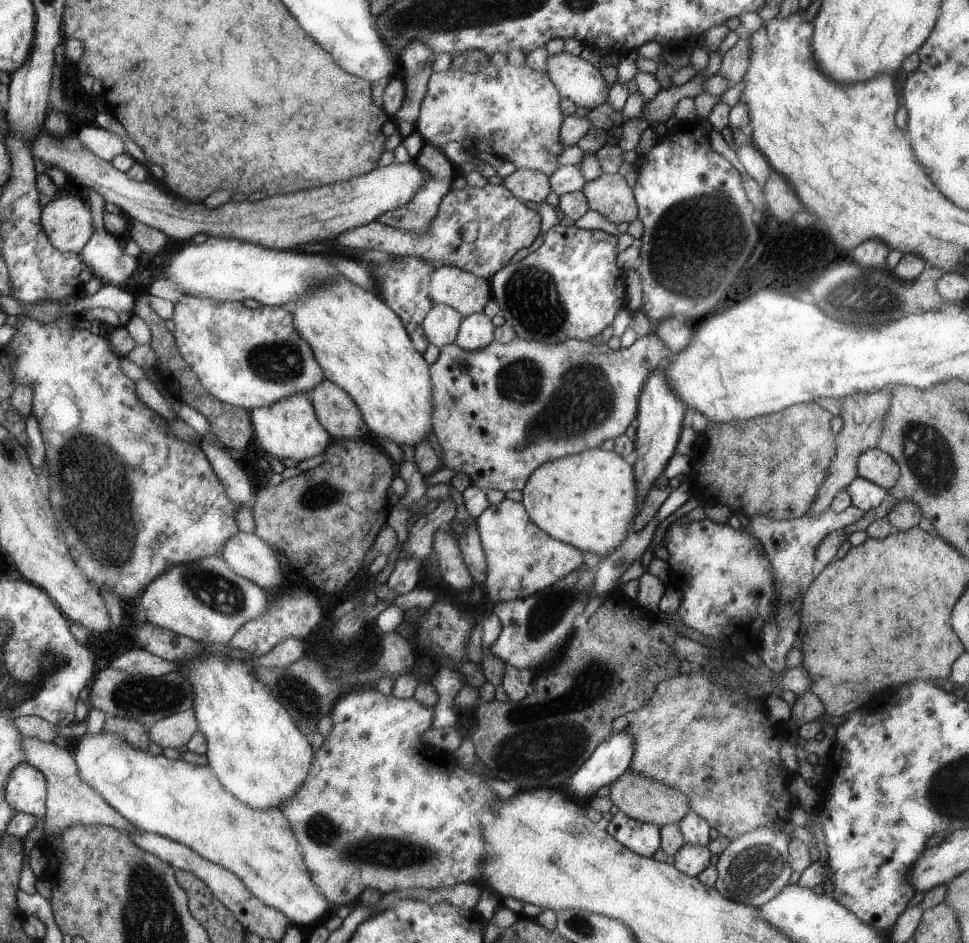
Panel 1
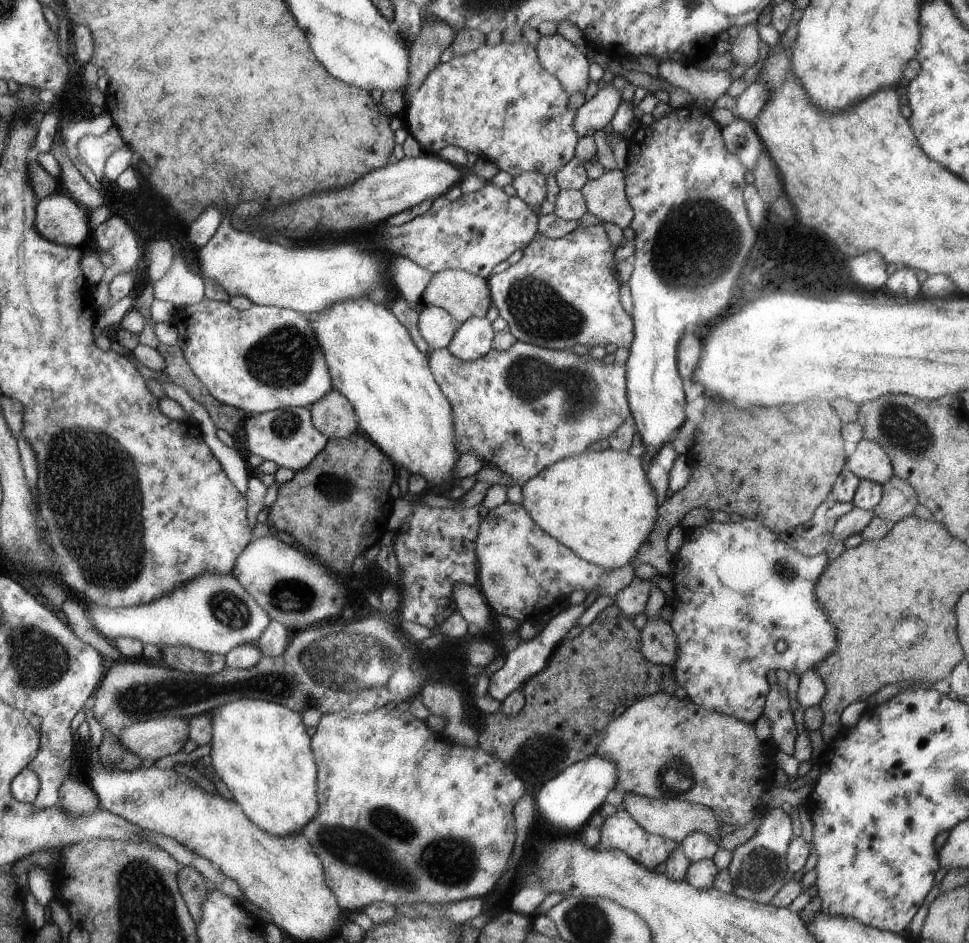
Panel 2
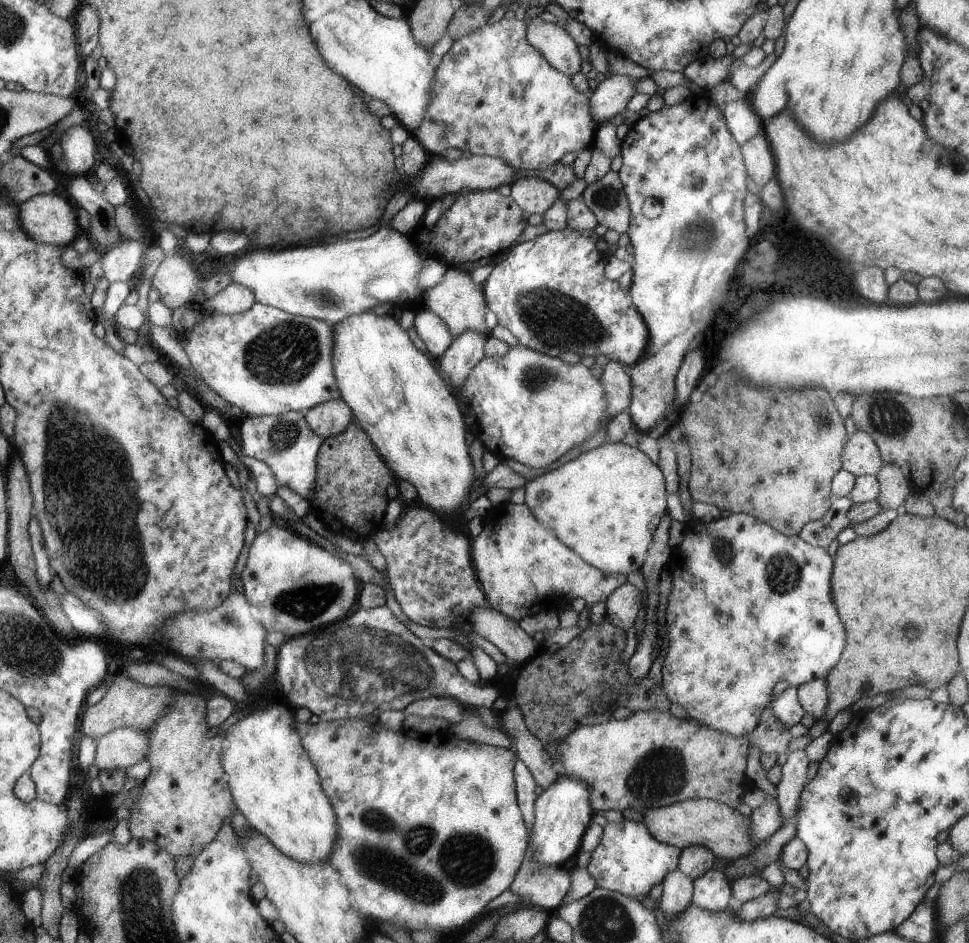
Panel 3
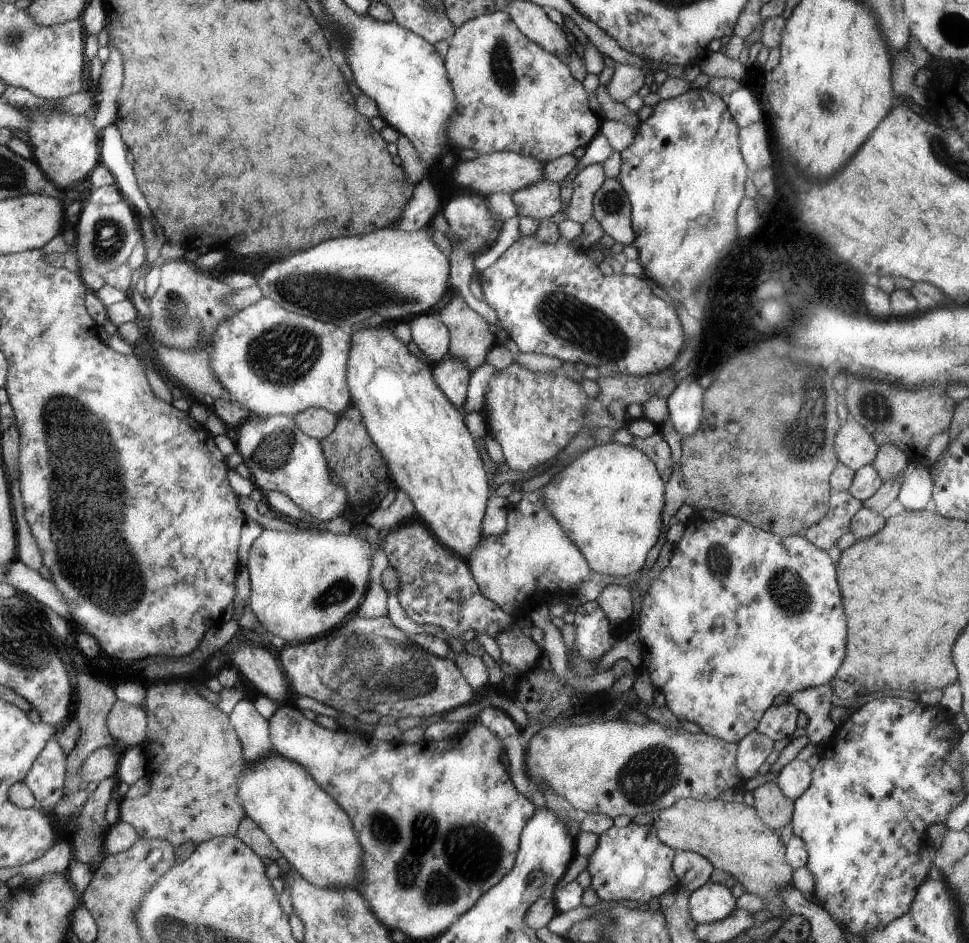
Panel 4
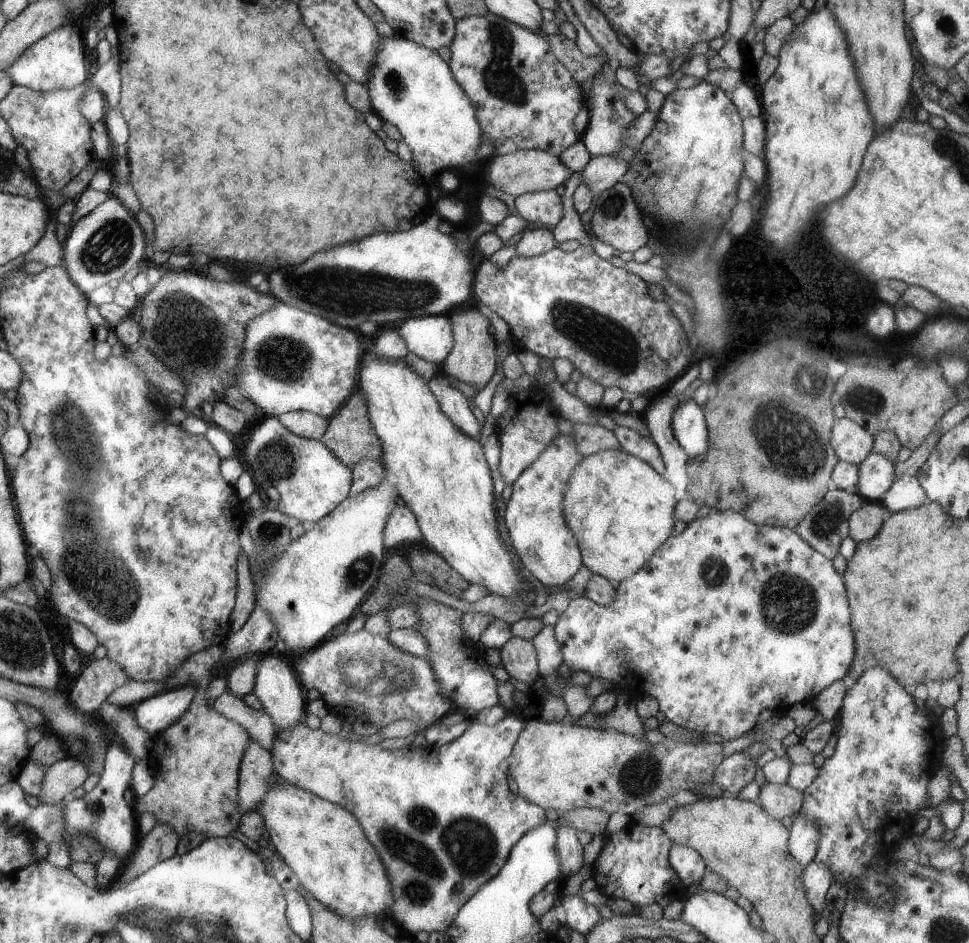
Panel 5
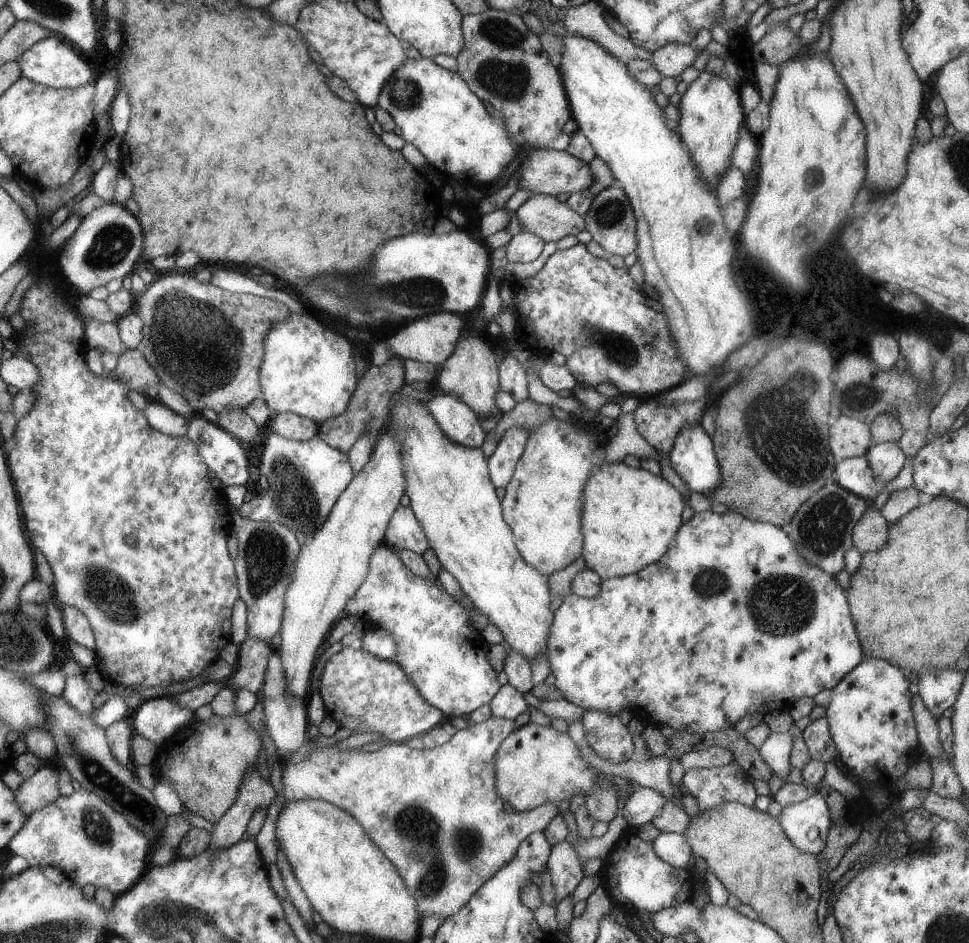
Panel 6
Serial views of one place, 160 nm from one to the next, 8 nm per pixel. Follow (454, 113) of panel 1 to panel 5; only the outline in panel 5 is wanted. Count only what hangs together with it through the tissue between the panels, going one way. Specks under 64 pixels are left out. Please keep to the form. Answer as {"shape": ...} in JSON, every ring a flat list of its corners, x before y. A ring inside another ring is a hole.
{"shape":[[489,11,487,16,465,17,458,22,450,52,451,72,475,104,484,137,492,140,495,155,539,149,560,157,566,148,581,140,581,134,574,130,574,118,583,107,581,86,556,59,546,37]]}

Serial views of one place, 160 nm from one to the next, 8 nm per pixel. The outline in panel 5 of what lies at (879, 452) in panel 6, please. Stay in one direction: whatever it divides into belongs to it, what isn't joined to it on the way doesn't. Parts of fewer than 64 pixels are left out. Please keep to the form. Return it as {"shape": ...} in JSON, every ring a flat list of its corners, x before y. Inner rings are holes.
{"shape":[[872,452,860,465,857,494,864,501,882,501,896,479,897,462]]}

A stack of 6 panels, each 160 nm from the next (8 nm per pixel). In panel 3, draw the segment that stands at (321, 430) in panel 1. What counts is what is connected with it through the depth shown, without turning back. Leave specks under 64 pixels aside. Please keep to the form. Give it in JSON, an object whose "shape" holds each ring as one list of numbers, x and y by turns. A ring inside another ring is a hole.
{"shape":[[290,411,279,415,257,417,248,415,248,418,240,425,240,432,240,446,242,448,239,450,239,454,262,460,272,469,279,486,289,486,309,502,313,499,317,482,319,448,322,446,324,438,311,429,304,412]]}

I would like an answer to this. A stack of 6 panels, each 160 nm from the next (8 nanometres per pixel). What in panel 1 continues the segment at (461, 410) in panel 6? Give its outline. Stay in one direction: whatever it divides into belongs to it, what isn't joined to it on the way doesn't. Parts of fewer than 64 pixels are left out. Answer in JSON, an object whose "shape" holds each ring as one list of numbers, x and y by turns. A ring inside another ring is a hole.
{"shape":[[483,312,472,313,462,319,455,343,471,351,484,348,495,340,494,329,490,317]]}

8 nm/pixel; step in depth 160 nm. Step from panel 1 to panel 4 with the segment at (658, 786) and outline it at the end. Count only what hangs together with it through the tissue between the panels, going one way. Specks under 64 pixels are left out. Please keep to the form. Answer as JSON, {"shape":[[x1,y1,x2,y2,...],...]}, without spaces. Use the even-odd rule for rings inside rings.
{"shape":[[680,799,671,807,659,811,652,827,666,846,706,857,714,869,724,871,733,882,743,884,746,892,761,896,766,900,766,910,771,912,772,917,787,910,779,897,779,890,792,887,793,868,786,860,785,846,778,832,760,820,754,807,720,799]]}

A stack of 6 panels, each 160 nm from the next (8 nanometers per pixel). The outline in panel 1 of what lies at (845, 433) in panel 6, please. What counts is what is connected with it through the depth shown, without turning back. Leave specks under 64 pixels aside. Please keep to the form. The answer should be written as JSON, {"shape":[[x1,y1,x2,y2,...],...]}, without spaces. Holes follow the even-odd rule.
{"shape":[[878,448,866,451,858,457,857,473,885,491,889,491,901,477,898,463]]}

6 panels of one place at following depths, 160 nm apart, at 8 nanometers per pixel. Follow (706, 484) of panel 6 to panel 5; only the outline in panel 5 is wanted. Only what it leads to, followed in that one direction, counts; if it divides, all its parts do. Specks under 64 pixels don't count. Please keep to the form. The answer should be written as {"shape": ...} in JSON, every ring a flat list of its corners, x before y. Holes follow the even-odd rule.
{"shape":[[693,398,678,404,672,414,671,428,678,446,684,450,688,460,708,454,706,414]]}

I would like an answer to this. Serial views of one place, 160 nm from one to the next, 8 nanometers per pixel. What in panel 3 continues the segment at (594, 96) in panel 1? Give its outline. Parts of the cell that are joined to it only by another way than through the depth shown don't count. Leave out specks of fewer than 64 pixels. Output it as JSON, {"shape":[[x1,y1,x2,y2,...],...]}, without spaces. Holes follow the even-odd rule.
{"shape":[[538,13,523,14,527,24,527,41,556,69,566,76,580,72,582,59,577,43,558,23,543,21]]}

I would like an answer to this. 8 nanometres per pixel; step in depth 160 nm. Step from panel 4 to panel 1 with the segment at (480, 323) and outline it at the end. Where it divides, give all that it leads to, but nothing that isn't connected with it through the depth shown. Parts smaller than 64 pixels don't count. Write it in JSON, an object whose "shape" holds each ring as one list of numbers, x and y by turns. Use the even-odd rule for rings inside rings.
{"shape":[[442,265,431,280,430,297,434,304,455,308,465,319,484,310,490,300,490,285,485,278,464,269]]}

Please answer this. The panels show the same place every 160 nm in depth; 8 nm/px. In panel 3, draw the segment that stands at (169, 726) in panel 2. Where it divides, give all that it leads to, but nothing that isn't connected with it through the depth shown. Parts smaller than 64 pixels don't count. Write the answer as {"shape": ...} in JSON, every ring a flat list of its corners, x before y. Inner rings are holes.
{"shape":[[122,727,97,738,96,742,98,746,95,763,99,770,127,769,137,762,146,761,150,752,148,732,150,731,144,732,142,729,136,727]]}

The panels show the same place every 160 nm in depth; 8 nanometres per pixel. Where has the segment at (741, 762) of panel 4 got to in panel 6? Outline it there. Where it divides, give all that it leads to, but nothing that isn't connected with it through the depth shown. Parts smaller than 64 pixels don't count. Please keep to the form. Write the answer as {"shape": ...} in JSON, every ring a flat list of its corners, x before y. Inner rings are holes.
{"shape":[[736,762,712,768,688,769,681,784,698,800,700,811,734,801,754,806,753,778]]}

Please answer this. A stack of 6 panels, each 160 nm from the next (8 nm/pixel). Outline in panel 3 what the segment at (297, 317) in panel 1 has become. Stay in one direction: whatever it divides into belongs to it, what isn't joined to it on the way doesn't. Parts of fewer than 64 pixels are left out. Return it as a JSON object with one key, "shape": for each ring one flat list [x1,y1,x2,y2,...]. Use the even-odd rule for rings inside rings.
{"shape":[[362,312,336,323,334,338,334,369,341,399,351,407,355,422,379,448,380,456,392,467,398,481,406,481,418,489,417,505,432,509,442,518,462,512,466,496,474,480,474,468,466,444,466,422,459,402,448,392,444,378,434,368,426,353,418,350,407,330,392,316]]}

